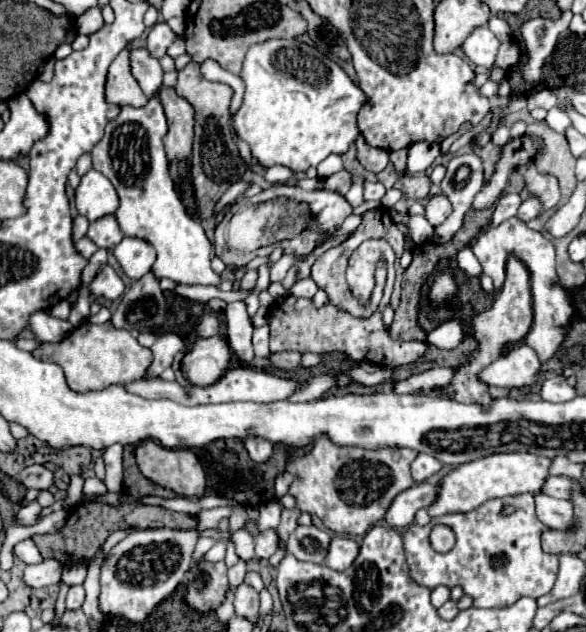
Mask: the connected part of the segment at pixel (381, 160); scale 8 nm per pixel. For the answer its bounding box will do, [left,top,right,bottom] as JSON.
[355,137,389,173]

